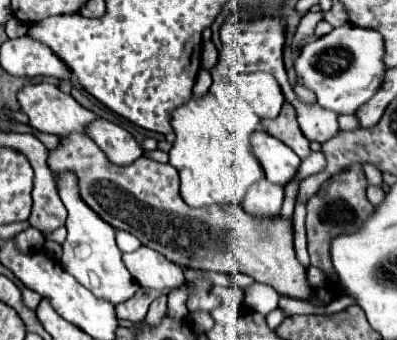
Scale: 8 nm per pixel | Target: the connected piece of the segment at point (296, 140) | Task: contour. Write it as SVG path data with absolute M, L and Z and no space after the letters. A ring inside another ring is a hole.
M290 102L282 106L282 112L278 114L278 118L262 120L260 128L270 136L282 140L286 146L290 146L300 158L308 158L312 154L310 140L306 140L306 136L302 134L302 128L298 126L298 120L296 120L296 110Z

